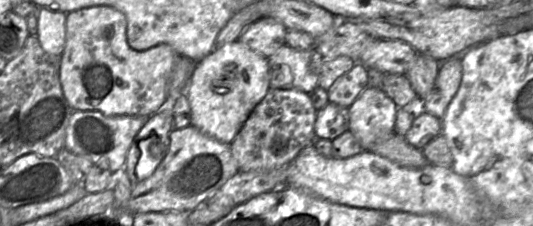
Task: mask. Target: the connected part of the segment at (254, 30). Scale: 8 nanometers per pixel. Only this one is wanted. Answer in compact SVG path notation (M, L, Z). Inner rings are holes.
M262 17L249 24L239 37L244 45L269 58L285 43L288 29L278 20Z

